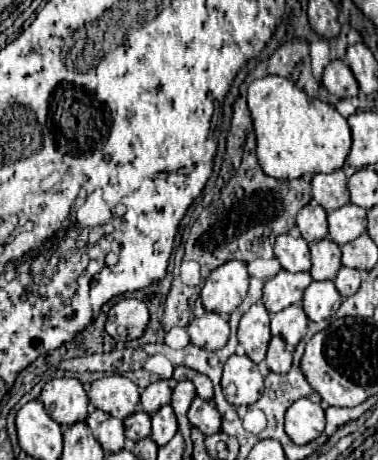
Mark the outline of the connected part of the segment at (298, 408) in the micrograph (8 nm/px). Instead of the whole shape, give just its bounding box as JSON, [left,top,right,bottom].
[285,398,325,444]

